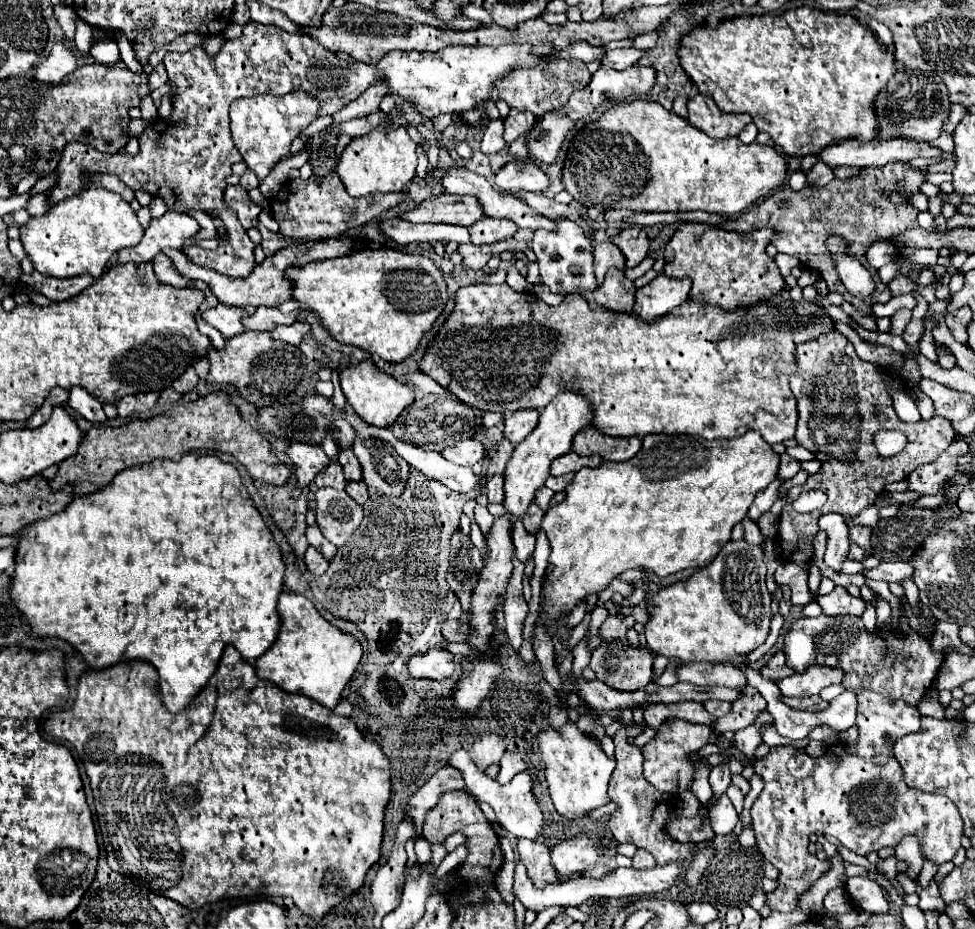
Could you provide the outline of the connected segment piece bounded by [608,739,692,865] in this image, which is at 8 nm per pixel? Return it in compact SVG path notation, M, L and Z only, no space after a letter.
M626 739L616 741L616 771L610 781L610 799L618 805L618 809L612 815L608 829L618 843L634 843L638 849L652 853L658 865L692 861L692 845L676 843L664 833L668 813L674 809L674 799L668 799L668 795L658 793L650 783L646 783L642 777L642 751Z

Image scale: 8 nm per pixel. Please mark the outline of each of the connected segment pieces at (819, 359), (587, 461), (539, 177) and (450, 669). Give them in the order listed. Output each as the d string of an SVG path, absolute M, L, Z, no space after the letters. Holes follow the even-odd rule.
M828 331L796 349L796 371L790 375L790 389L798 401L796 441L810 449L822 467L818 473L808 477L804 487L796 485L790 489L780 515L778 541L784 549L784 557L802 569L808 569L812 559L812 539L818 531L816 521L820 515L834 511L846 519L856 517L864 507L876 501L886 483L902 481L918 465L932 463L938 453L944 453L954 441L956 433L952 423L940 415L934 415L928 421L920 419L918 423L900 421L892 407L888 381L884 377L884 369L858 359L854 345L840 331ZM880 429L902 431L908 439L906 447L894 457L880 457L874 447L874 435ZM802 489L822 489L828 495L826 505L812 513L794 511L792 501L798 499Z
M570 451L558 459L552 461L552 469L550 473L554 477L560 477L560 475L568 475L568 473L576 473L580 471L582 467L598 467L602 463L602 459L598 455L592 455L592 457L580 457L578 453Z
M516 159L496 173L496 185L506 193L520 189L542 193L548 189L548 177L532 159Z
M438 647L428 649L422 655L410 657L408 673L414 679L446 679L454 673L454 655Z

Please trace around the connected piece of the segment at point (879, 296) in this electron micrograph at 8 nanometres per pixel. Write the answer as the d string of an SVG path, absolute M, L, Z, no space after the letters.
M870 269L870 273L872 273L872 277L874 277L874 285L876 285L876 287L874 287L874 295L870 295L872 303L886 303L886 301L890 301L892 295L890 295L890 291L880 283L876 269Z

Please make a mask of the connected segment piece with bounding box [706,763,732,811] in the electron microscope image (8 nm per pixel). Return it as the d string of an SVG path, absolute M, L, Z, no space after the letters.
M724 763L724 765L716 765L716 767L712 767L712 771L710 771L710 785L712 785L712 799L708 801L708 805L706 805L706 811L712 807L712 803L720 797L720 795L724 795L726 793L726 789L728 789L728 785L732 783L732 775L730 775L730 771L728 771L728 765Z

